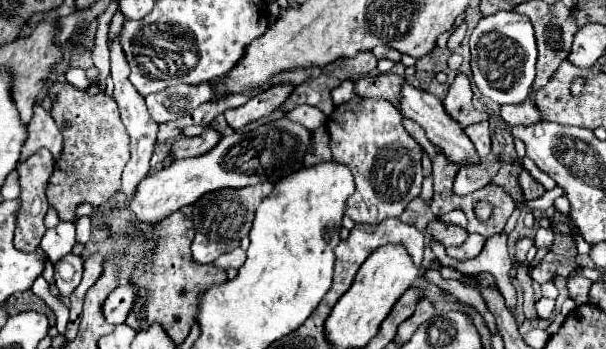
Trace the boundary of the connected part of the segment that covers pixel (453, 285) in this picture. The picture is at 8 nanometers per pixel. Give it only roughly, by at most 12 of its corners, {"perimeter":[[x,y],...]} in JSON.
{"perimeter":[[426,270],[430,282],[472,305],[489,330],[498,333],[495,319],[476,288],[443,279],[438,270]]}

